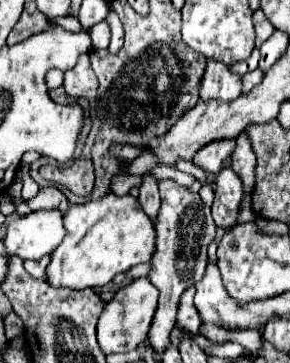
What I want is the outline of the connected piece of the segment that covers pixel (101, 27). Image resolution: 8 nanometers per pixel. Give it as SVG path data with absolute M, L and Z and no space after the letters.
M104 20L96 24L88 32L94 49L107 49L110 43L110 28Z

